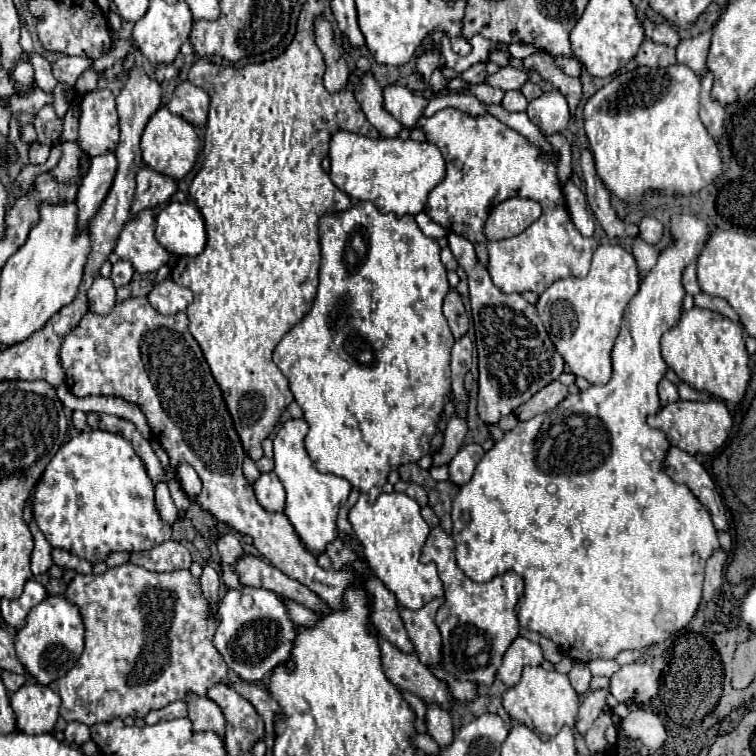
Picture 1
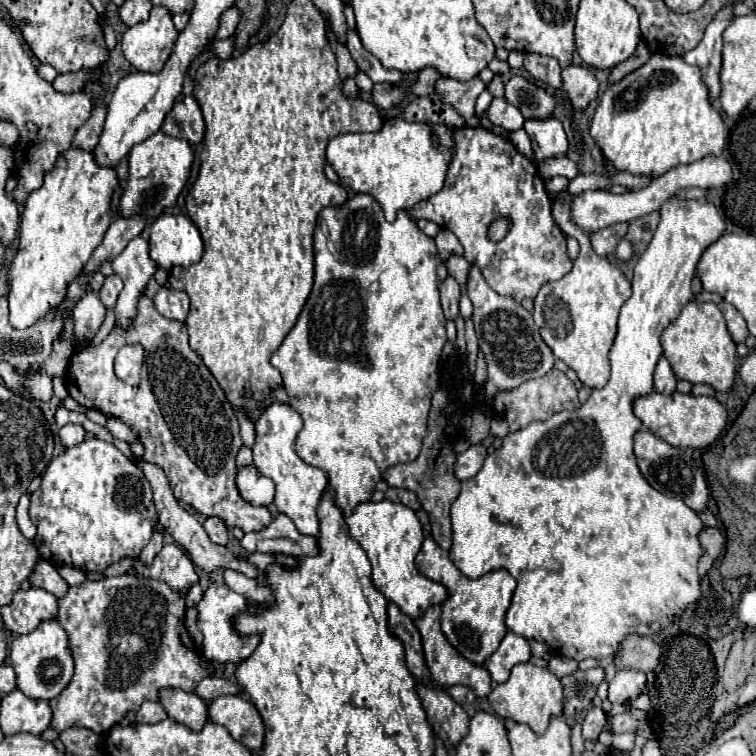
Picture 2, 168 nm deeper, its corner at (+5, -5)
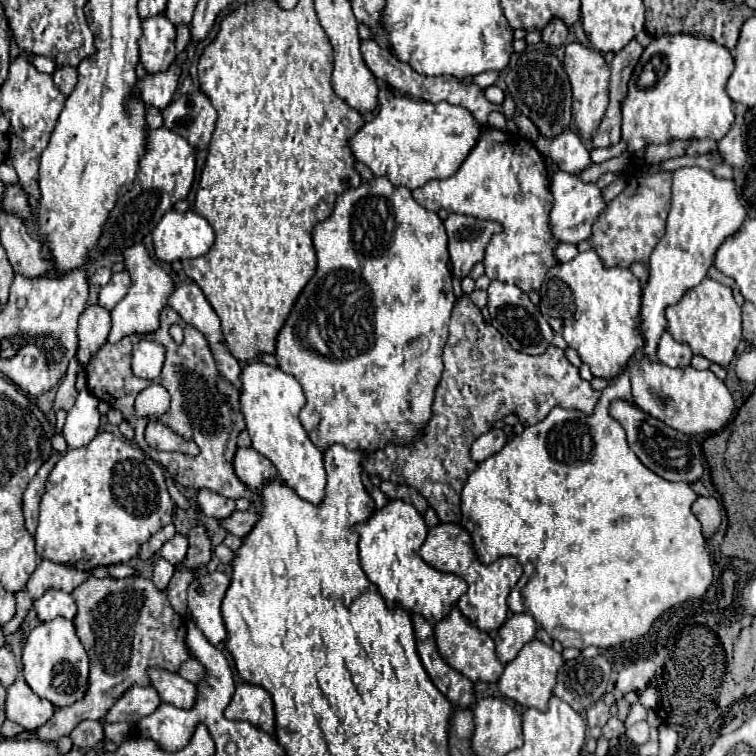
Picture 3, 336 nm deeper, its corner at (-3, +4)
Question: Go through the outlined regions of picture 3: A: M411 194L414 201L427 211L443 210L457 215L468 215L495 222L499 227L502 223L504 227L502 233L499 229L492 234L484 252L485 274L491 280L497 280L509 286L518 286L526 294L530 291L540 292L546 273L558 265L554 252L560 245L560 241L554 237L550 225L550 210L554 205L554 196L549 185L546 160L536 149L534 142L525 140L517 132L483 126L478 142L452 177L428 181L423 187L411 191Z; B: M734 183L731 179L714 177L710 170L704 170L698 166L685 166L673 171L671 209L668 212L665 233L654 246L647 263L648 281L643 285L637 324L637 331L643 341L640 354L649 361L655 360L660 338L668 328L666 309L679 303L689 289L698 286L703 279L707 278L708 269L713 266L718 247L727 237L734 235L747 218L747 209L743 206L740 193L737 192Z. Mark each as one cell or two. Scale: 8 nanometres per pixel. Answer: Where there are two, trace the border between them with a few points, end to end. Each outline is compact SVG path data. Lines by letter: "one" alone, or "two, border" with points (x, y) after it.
A: one
B: one

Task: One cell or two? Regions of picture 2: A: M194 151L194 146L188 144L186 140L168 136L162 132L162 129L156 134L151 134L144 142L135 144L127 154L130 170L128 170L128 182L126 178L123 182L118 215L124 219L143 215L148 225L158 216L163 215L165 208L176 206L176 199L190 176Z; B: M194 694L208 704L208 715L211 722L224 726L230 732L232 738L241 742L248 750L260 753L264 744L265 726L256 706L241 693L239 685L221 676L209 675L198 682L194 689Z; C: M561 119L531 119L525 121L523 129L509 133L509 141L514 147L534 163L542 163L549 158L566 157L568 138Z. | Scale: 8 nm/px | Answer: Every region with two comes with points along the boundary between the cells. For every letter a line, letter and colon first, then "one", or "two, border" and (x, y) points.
A: one
B: two, border (240, 693), (221, 695), (207, 703)
C: two, border (523, 128), (529, 138), (534, 161)

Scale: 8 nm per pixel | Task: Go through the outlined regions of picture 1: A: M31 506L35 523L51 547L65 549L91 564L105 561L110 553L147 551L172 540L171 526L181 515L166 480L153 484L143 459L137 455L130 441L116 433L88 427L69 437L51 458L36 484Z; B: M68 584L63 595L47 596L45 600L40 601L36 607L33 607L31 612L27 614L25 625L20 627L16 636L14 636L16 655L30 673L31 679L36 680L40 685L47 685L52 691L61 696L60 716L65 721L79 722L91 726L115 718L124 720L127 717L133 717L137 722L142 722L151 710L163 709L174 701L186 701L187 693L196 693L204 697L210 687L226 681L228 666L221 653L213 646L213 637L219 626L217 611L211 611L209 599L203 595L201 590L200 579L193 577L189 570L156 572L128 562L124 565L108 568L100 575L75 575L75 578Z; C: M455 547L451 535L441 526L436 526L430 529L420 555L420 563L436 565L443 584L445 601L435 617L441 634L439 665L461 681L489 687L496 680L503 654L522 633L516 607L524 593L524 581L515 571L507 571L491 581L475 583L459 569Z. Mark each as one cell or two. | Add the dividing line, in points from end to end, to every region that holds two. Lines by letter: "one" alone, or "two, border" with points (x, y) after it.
A: two, border (154, 484), (154, 502), (158, 514), (170, 526)
B: two, border (63, 596), (78, 607), (82, 616), (83, 648), (73, 666), (47, 685)
C: one

